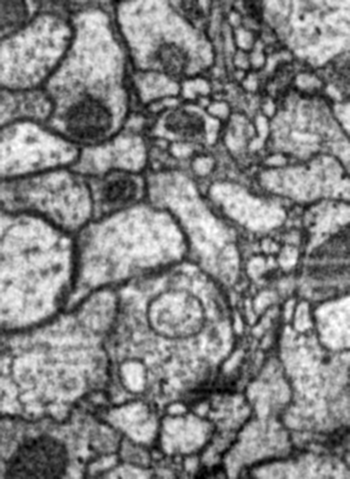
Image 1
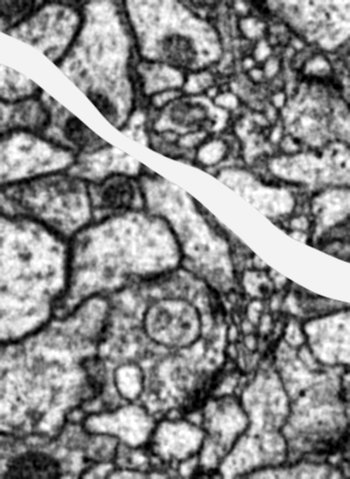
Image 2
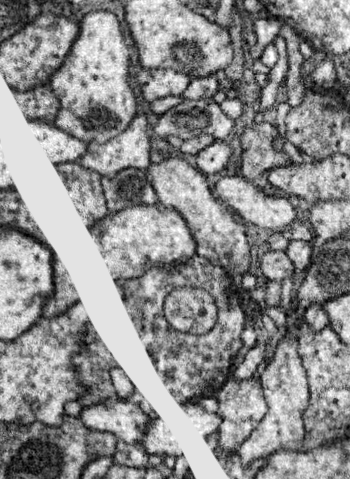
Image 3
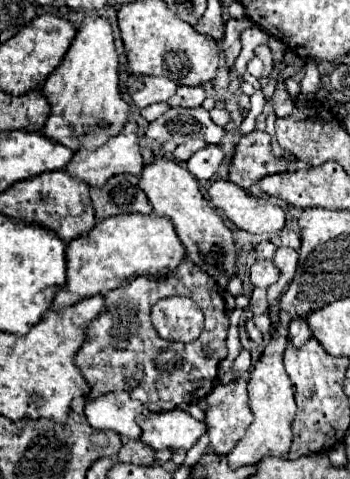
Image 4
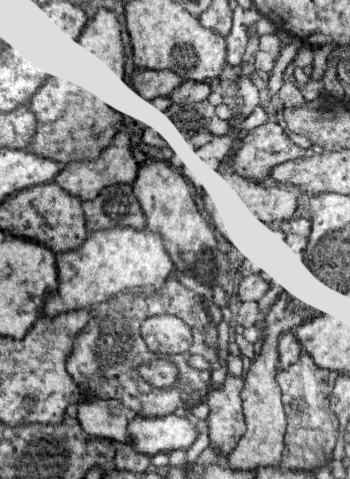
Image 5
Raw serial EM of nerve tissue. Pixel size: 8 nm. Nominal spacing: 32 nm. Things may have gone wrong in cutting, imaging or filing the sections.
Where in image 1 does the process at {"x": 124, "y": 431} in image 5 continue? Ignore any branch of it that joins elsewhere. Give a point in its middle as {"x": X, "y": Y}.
{"x": 136, "y": 420}

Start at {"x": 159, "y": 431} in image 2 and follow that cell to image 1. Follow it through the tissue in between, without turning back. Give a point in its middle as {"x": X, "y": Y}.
{"x": 188, "y": 434}

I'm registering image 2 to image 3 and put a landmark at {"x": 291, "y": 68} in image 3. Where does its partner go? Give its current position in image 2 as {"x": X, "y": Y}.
{"x": 284, "y": 62}

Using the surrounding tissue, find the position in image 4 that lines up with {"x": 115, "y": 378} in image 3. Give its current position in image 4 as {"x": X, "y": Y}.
{"x": 124, "y": 373}

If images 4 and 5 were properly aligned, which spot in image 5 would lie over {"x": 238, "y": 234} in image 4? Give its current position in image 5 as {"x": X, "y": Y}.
{"x": 227, "y": 248}

